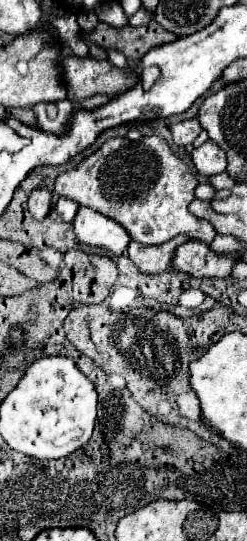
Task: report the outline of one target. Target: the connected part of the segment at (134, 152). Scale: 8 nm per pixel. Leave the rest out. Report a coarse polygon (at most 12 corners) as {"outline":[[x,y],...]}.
{"outline":[[114,137],[54,191],[142,245],[210,243],[162,137]]}

